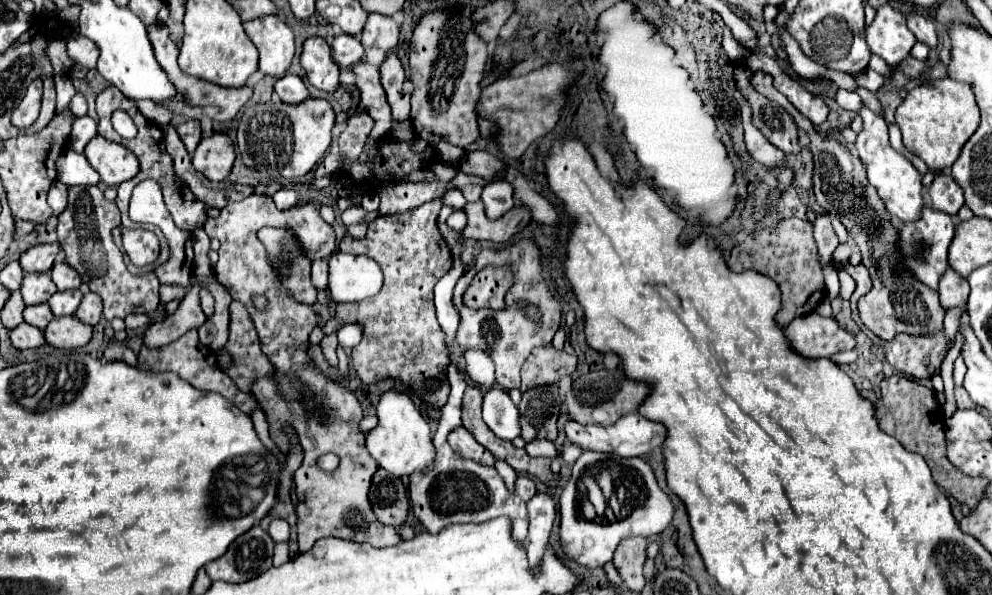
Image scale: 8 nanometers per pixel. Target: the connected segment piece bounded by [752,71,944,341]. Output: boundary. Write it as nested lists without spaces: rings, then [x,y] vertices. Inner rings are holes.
[[[756,71],[752,77],[752,85],[778,105],[782,105],[796,121],[800,129],[804,129],[810,135],[808,149],[814,155],[814,197],[820,207],[824,207],[830,215],[838,217],[842,225],[848,229],[848,233],[854,237],[860,253],[862,253],[862,265],[870,271],[872,277],[872,291],[864,295],[858,301],[858,313],[862,323],[876,333],[880,339],[890,341],[898,333],[908,335],[928,335],[928,325],[942,325],[944,321],[944,309],[938,301],[938,293],[928,289],[926,285],[920,285],[914,277],[908,277],[896,263],[896,227],[888,221],[884,203],[880,201],[878,193],[868,185],[864,165],[858,157],[854,157],[840,141],[836,139],[824,139],[814,131],[814,125],[800,117],[800,113],[794,109],[794,105],[774,89],[772,77],[764,71]]]

